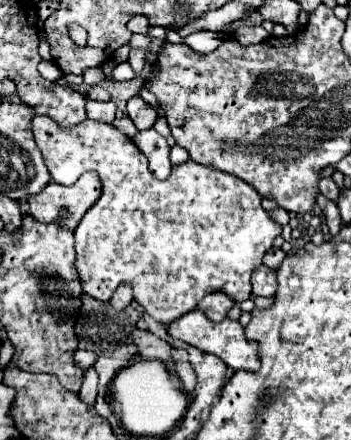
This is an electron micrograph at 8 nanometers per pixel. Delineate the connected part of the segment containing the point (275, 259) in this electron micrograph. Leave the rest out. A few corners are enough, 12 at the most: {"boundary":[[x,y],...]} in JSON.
{"boundary":[[271,248],[265,254],[263,264],[277,270],[285,258],[285,252]]}

